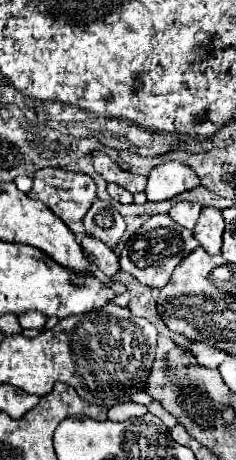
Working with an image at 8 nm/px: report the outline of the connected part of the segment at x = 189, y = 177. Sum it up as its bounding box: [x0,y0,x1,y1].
[145,162,199,202]

